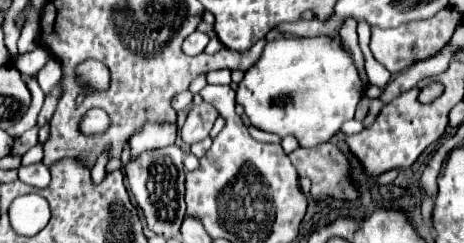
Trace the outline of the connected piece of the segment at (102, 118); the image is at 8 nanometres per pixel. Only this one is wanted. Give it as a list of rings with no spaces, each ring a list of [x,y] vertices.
[[[92,109],[82,119],[82,131],[84,133],[102,133],[106,127],[108,127],[108,117],[102,109]]]

